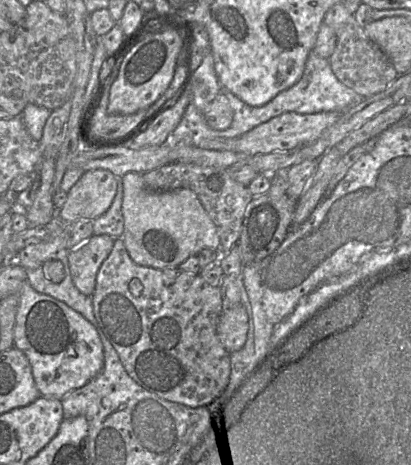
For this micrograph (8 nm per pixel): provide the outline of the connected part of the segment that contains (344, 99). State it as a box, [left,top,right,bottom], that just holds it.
[218,51,361,138]

